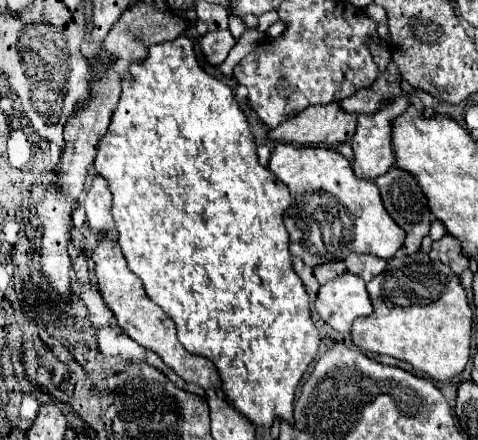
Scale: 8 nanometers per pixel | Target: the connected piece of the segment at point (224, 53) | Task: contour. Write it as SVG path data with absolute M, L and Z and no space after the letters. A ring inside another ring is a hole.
M228 29L206 33L200 39L202 53L210 65L220 65L228 57L228 51L234 47L234 43L236 43L236 39L232 37L232 33Z

